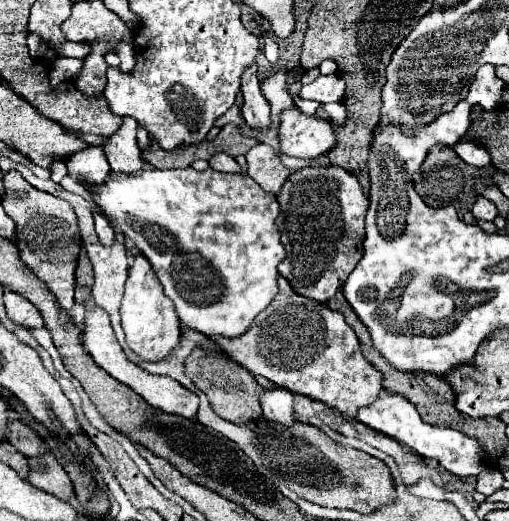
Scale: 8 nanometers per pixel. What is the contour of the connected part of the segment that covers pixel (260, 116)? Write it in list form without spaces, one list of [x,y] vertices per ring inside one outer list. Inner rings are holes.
[[[256,64],[246,68],[242,74],[242,96],[244,96],[242,116],[246,124],[258,134],[266,132],[270,128],[270,104],[260,94],[260,82],[256,78]]]

